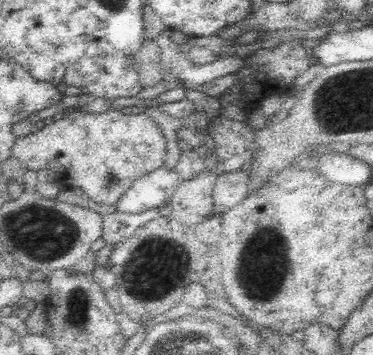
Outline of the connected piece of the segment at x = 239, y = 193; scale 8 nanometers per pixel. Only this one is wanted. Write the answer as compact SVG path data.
M247 167L231 174L218 176L210 192L212 213L224 213L237 206L249 193L250 169Z

